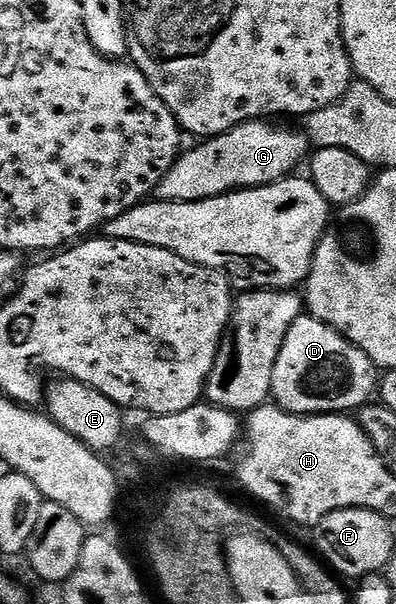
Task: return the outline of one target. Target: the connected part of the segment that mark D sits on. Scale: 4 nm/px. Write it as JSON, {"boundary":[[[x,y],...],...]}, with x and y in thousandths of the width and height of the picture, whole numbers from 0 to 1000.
{"boundary":[[[768,523],[755,526],[740,543],[730,543],[730,556],[720,556],[720,570],[710,570],[710,583],[699,589],[699,603],[689,609],[684,631],[684,659],[692,671],[732,685],[851,685],[896,682],[907,674],[929,671],[952,646],[952,608],[912,576],[902,576],[879,560],[854,553],[836,540],[811,530]]]}

